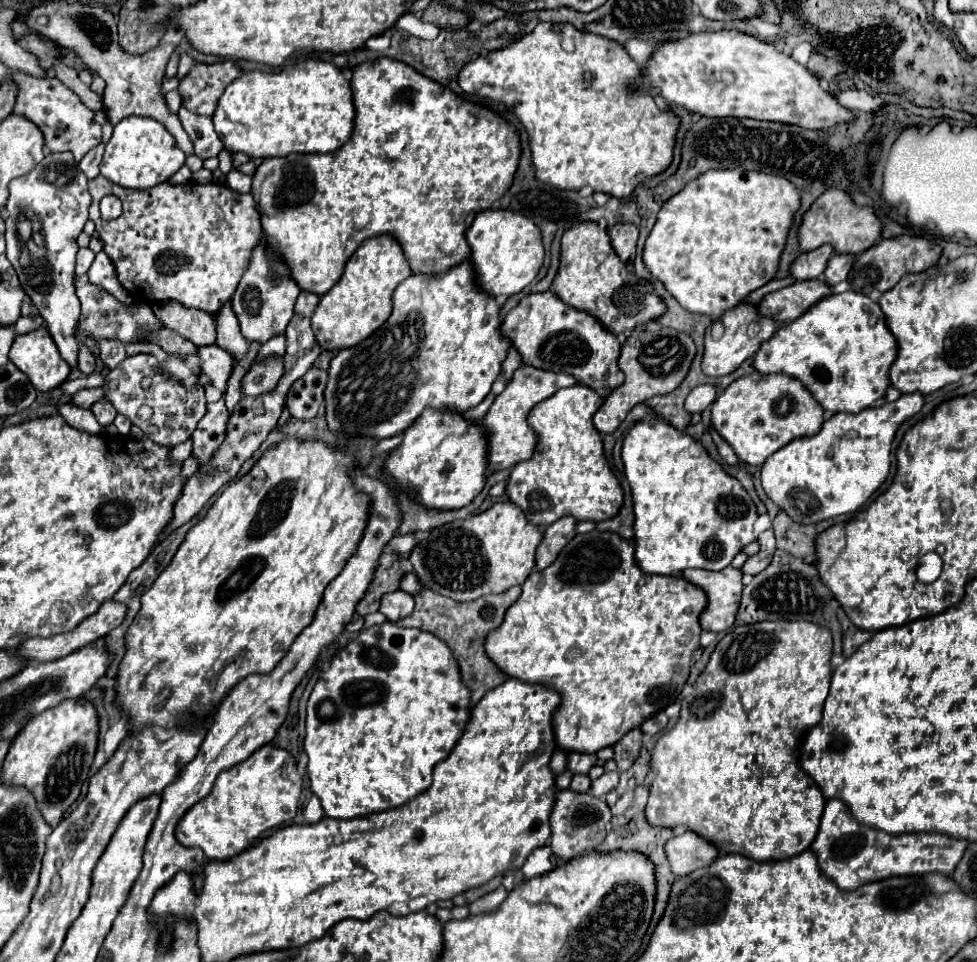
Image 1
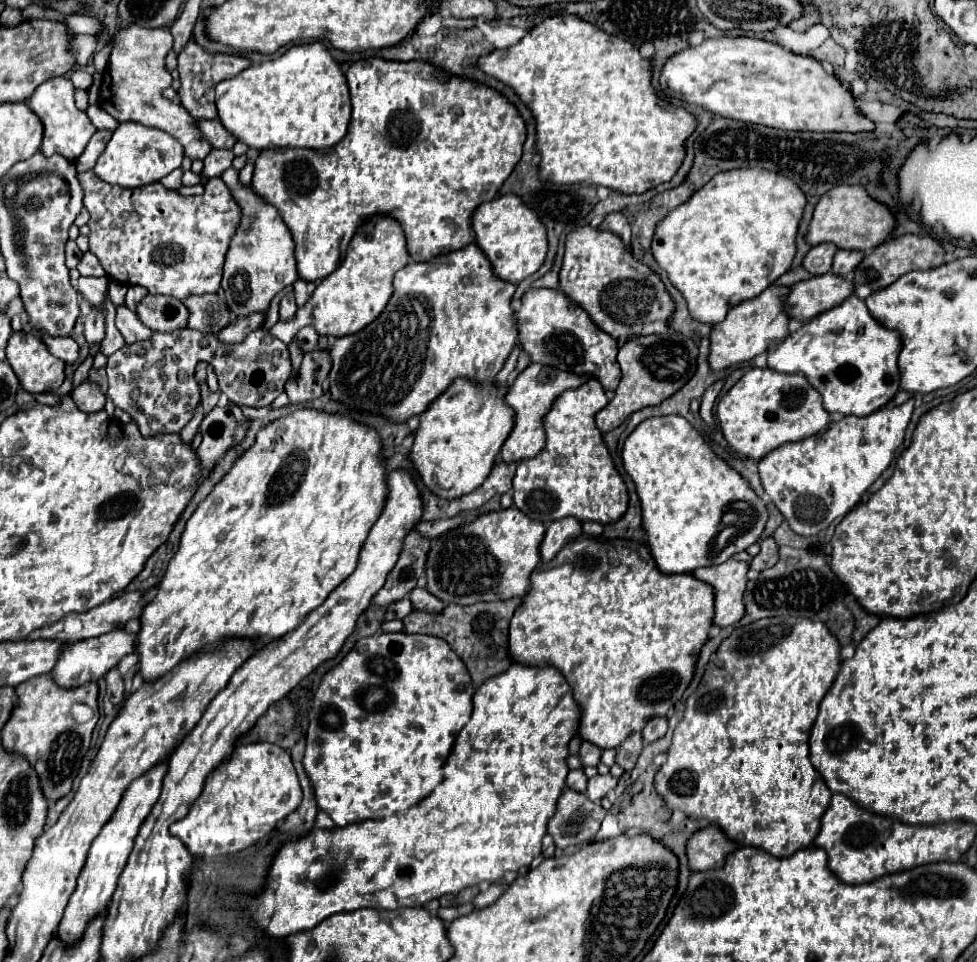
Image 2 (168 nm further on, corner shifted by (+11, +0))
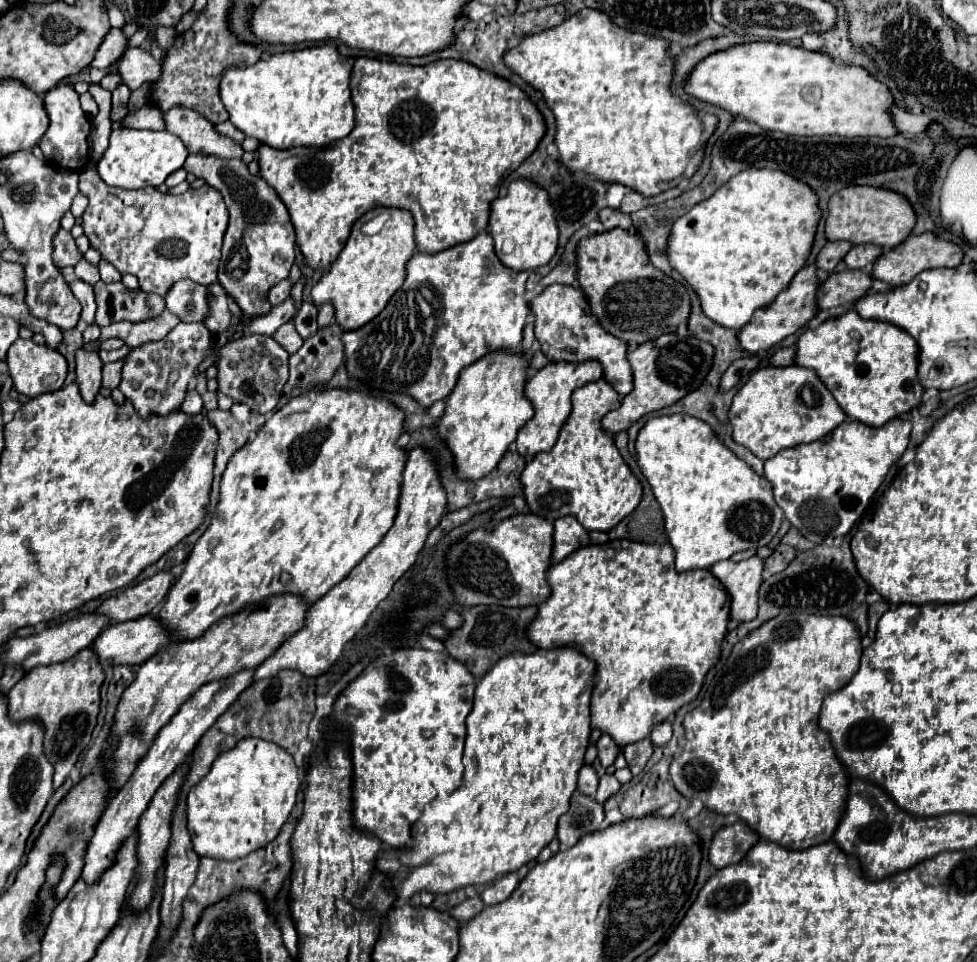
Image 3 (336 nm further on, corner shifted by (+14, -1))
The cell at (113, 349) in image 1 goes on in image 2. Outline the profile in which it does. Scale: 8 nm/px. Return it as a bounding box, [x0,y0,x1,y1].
[85,311,105,345]

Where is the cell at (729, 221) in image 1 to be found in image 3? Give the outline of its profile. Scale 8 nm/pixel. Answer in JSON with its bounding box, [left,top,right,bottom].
[668,168,820,330]

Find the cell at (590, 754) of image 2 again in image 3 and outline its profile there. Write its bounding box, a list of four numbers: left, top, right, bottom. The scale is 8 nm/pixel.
[596,734,622,766]

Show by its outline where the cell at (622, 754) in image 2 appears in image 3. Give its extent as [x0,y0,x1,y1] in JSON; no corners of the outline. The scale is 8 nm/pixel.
[624,738,654,776]

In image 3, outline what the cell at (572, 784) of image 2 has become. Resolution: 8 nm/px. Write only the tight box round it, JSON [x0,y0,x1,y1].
[578,766,598,796]

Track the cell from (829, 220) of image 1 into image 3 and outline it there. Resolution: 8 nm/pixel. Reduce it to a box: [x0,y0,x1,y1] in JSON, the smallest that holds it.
[828,186,916,248]

